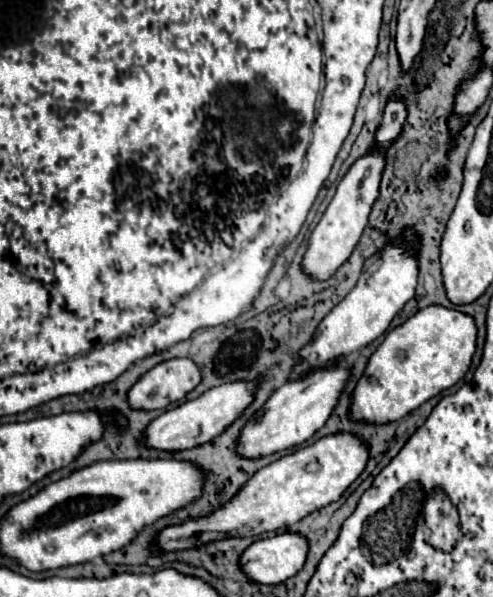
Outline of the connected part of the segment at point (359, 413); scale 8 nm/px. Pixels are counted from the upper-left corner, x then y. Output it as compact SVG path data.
M427 306L427 308L419 310L407 322L393 328L385 336L385 340L379 344L379 348L371 354L371 358L365 366L365 374L375 376L377 384L373 384L373 386L367 384L367 376L363 376L357 382L353 396L351 396L349 418L355 422L365 422L365 424L387 424L387 422L401 420L403 416L407 416L409 412L419 408L423 402L427 402L429 398L437 396L439 392L451 388L465 376L465 372L471 366L471 358L475 354L475 340L477 340L477 328L475 328L475 322L471 316L457 312L457 310L443 308L443 306Z

